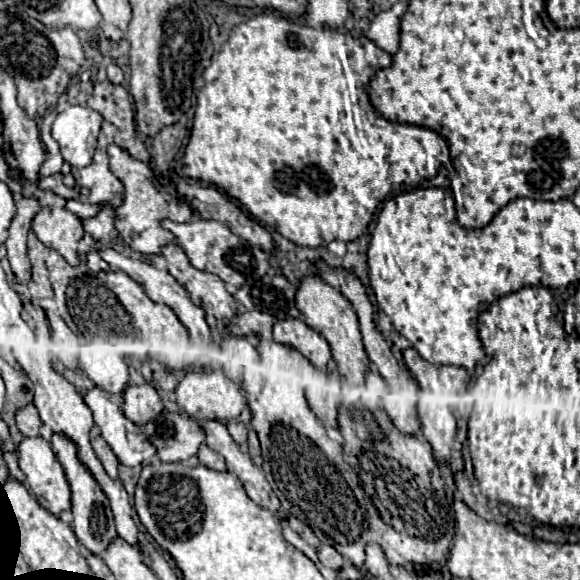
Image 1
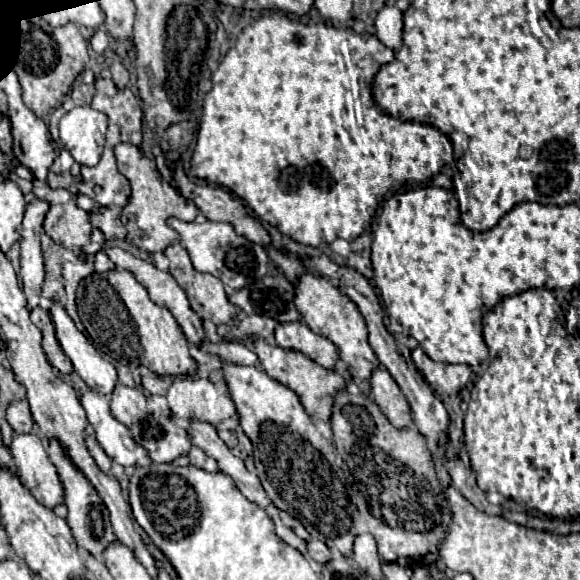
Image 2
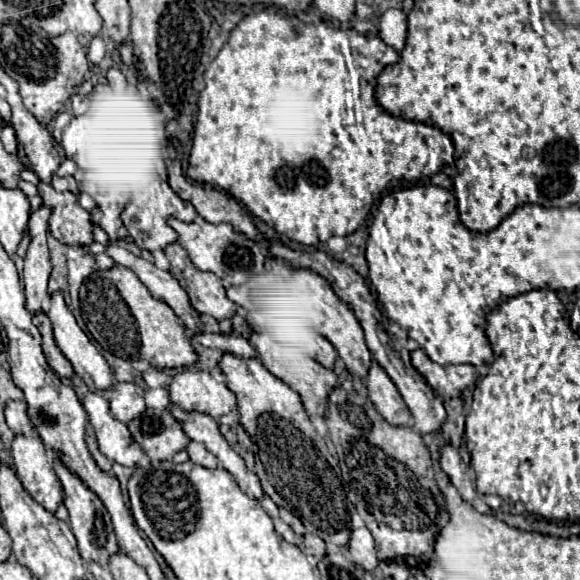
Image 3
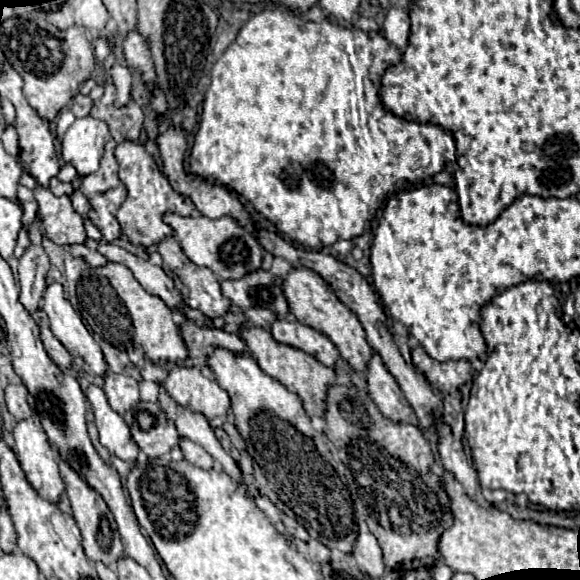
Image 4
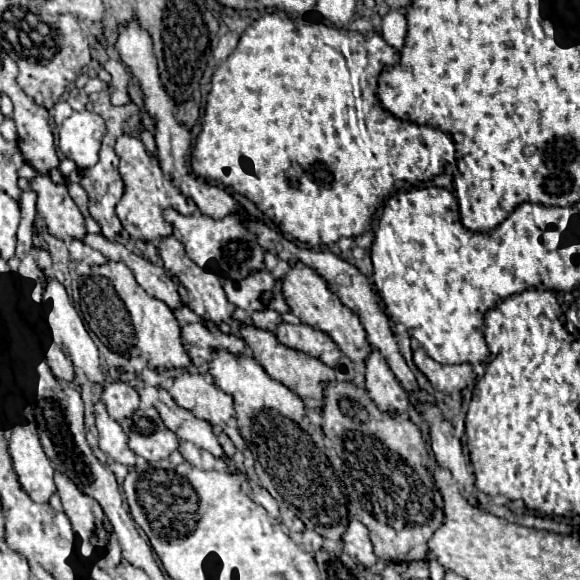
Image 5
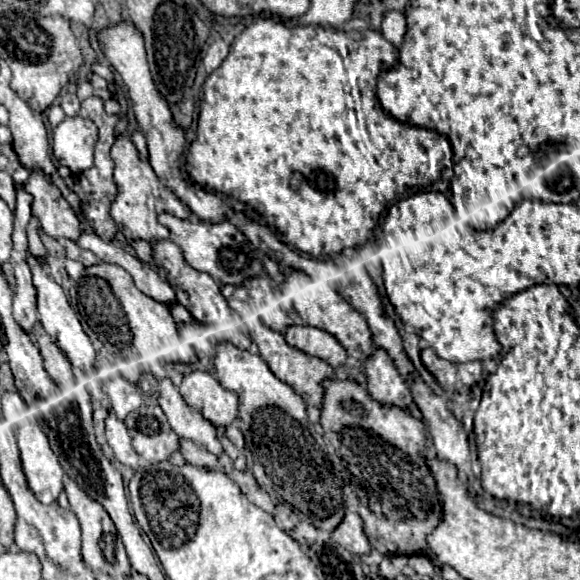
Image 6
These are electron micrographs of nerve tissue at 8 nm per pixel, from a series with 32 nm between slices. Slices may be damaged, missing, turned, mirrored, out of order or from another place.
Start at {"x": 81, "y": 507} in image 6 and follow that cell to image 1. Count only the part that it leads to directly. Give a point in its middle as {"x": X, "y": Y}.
{"x": 93, "y": 524}

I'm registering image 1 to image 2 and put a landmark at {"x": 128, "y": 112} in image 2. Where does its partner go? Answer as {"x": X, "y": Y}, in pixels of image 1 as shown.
{"x": 122, "y": 111}

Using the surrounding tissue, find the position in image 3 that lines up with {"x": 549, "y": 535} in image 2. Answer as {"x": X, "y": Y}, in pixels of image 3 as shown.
{"x": 548, "y": 538}

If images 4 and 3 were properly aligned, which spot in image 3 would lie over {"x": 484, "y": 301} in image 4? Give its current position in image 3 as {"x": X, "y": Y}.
{"x": 490, "y": 307}

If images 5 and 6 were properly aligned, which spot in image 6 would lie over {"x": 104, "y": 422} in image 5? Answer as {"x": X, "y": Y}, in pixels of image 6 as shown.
{"x": 112, "y": 420}

